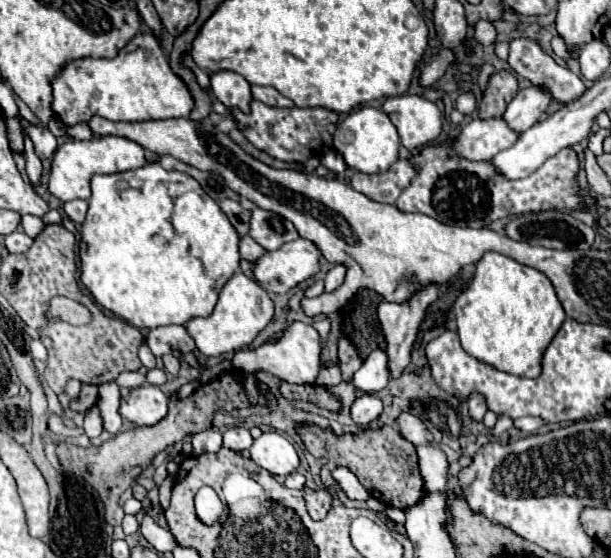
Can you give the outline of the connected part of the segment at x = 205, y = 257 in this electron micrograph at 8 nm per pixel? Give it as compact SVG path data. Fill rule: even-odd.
M147 163L139 169L131 169L131 171L123 171L123 173L95 175L91 179L91 191L93 193L89 197L87 219L83 221L83 229L81 229L81 241L85 241L85 247L87 247L85 251L81 251L81 281L91 291L95 301L103 309L111 311L115 317L121 317L135 327L147 327L147 329L155 329L161 325L185 325L193 317L211 315L211 311L217 303L219 291L231 279L231 275L239 269L239 261L241 261L239 259L239 235L237 235L235 227L231 225L231 221L227 219L227 215L217 205L217 201L213 201L191 175L175 171L175 169L167 171L159 163Z

